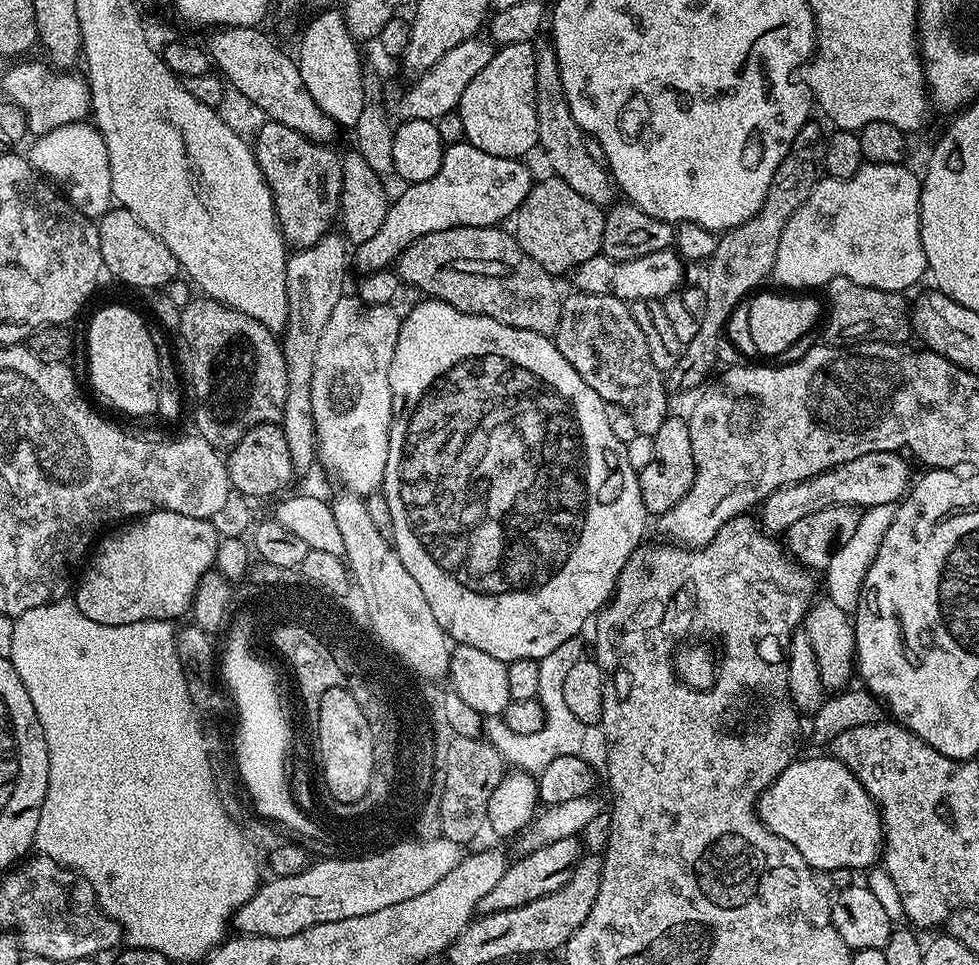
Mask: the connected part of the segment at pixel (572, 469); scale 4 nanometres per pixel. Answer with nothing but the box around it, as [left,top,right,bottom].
[382,298,650,662]

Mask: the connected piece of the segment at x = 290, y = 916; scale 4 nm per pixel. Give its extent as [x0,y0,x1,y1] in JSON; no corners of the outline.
[234,846,440,938]

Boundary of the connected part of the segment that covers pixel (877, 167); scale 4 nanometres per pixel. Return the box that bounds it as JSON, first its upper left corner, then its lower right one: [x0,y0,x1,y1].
[772,164,928,294]

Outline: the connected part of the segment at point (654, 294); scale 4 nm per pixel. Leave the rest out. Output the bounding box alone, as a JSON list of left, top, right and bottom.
[571,250,685,302]

